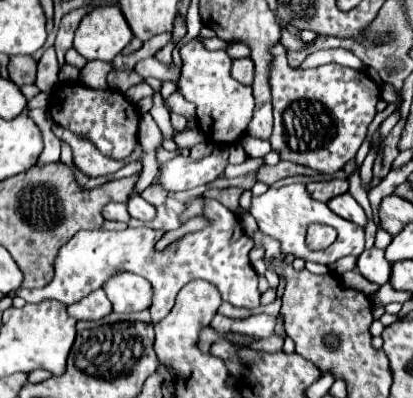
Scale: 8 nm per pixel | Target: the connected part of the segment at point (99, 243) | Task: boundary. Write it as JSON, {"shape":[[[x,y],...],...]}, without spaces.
{"shape":[[[207,199],[205,217],[213,221],[209,227],[181,237],[163,251],[155,249],[155,243],[157,239],[163,237],[163,233],[149,227],[139,229],[129,227],[125,231],[105,231],[105,229],[81,231],[59,251],[51,283],[47,283],[43,289],[21,287],[17,289],[17,295],[23,297],[25,303],[59,301],[63,305],[71,305],[77,303],[81,297],[89,295],[91,291],[101,289],[101,285],[113,273],[127,269],[131,273],[145,277],[153,287],[153,299],[149,308],[153,324],[167,316],[173,309],[179,289],[193,279],[205,279],[213,283],[219,289],[223,301],[229,301],[233,307],[245,307],[245,309],[259,307],[261,293],[257,289],[257,273],[249,261],[249,251],[255,245],[253,239],[245,235],[239,219],[233,217],[233,211],[229,211],[215,199]]]}

